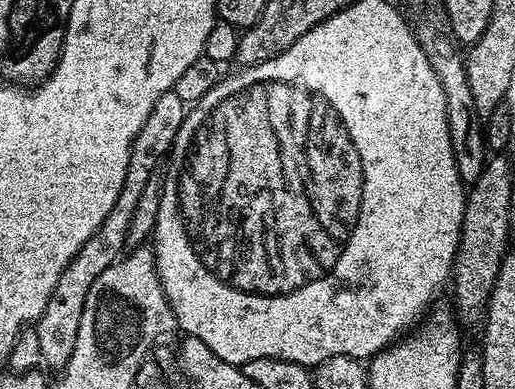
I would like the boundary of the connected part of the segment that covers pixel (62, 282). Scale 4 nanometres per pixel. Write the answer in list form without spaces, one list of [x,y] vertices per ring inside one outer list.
[[[173,90],[158,97],[154,109],[150,109],[150,117],[146,117],[146,125],[142,125],[138,137],[134,137],[126,181],[122,185],[122,193],[118,193],[118,201],[114,201],[114,209],[110,209],[110,217],[102,221],[96,235],[90,237],[90,241],[86,241],[82,249],[78,249],[70,265],[66,265],[62,277],[58,277],[58,285],[54,285],[54,293],[50,293],[50,301],[46,301],[42,317],[34,324],[42,348],[41,364],[45,368],[48,366],[52,373],[58,373],[66,365],[66,361],[70,361],[70,353],[74,353],[74,344],[78,338],[78,325],[82,322],[82,305],[86,305],[86,293],[90,293],[90,285],[94,285],[97,277],[121,258],[126,247],[126,233],[130,229],[130,217],[134,217],[134,209],[138,209],[142,189],[146,189],[146,181],[157,174],[159,167],[156,166],[159,163],[161,166],[172,150],[172,142],[174,137],[178,137],[178,129],[182,129],[185,114],[186,104]]]

